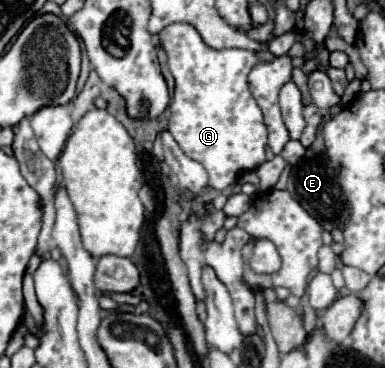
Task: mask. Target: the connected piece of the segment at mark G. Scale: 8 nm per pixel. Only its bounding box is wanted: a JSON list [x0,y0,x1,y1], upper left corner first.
[159,24,267,190]

